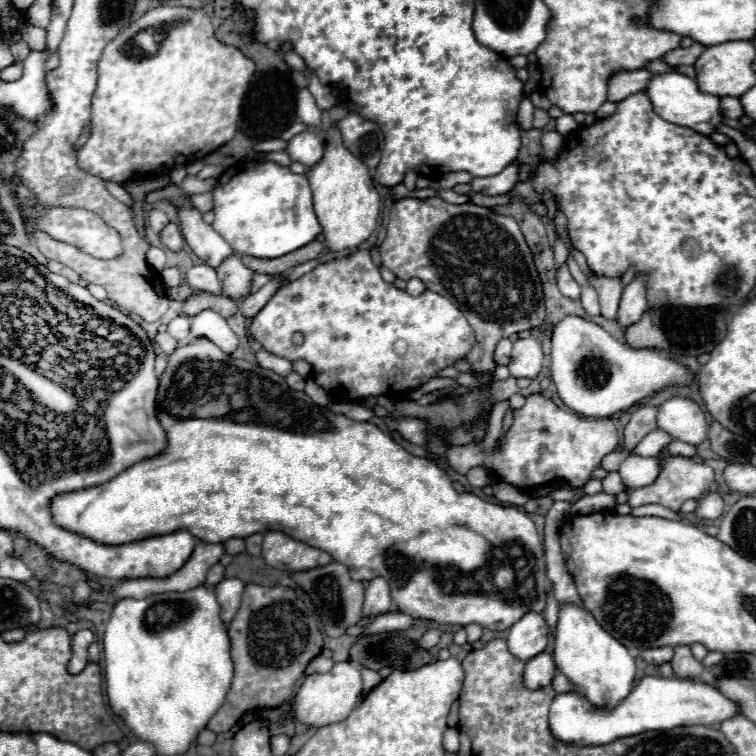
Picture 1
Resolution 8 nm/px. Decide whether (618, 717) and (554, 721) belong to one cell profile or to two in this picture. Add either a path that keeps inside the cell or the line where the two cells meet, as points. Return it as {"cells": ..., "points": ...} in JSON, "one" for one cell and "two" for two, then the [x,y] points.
{"cells":"one","points":[[586,726]]}

